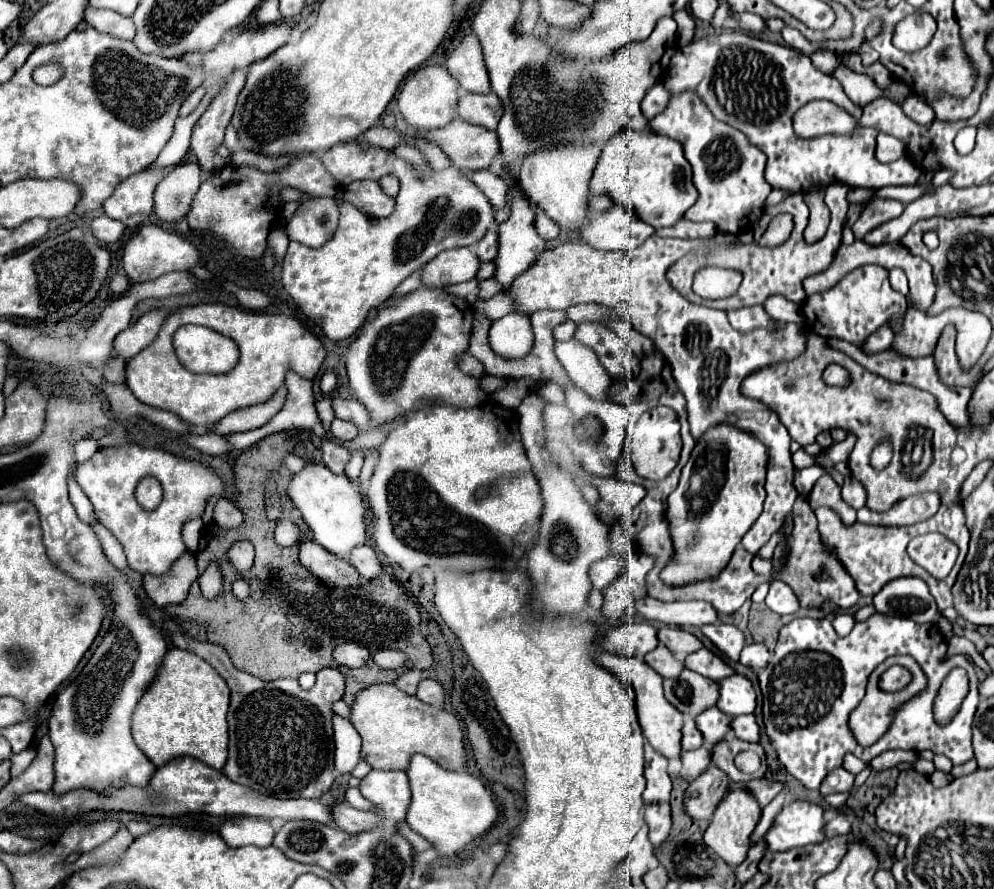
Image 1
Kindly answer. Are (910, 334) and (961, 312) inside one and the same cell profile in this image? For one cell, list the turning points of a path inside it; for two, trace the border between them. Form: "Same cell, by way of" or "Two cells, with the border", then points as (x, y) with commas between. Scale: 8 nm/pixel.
Same cell, by way of (910, 331)

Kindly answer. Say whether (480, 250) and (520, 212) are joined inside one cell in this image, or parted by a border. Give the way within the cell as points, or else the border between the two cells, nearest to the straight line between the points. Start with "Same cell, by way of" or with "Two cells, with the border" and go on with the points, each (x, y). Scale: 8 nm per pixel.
Two cells, with the border (494, 261), (498, 257), (499, 250), (498, 225)

